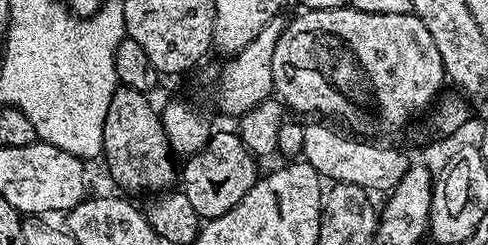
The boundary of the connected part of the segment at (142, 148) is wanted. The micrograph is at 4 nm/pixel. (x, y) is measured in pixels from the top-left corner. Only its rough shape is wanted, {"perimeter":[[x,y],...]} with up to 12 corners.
{"perimeter":[[120,86],[105,113],[102,158],[127,191],[177,179],[160,112]]}

